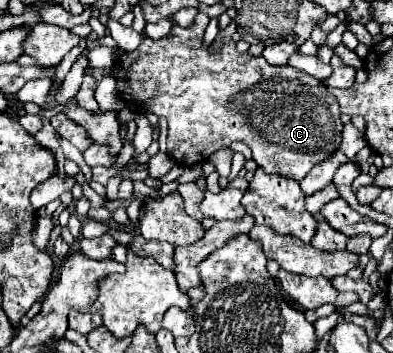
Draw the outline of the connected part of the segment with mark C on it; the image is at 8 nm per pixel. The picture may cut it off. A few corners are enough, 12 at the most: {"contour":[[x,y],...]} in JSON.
{"contour":[[144,37],[118,91],[168,119],[182,167],[242,141],[302,181],[342,143],[338,101],[290,65]]}

